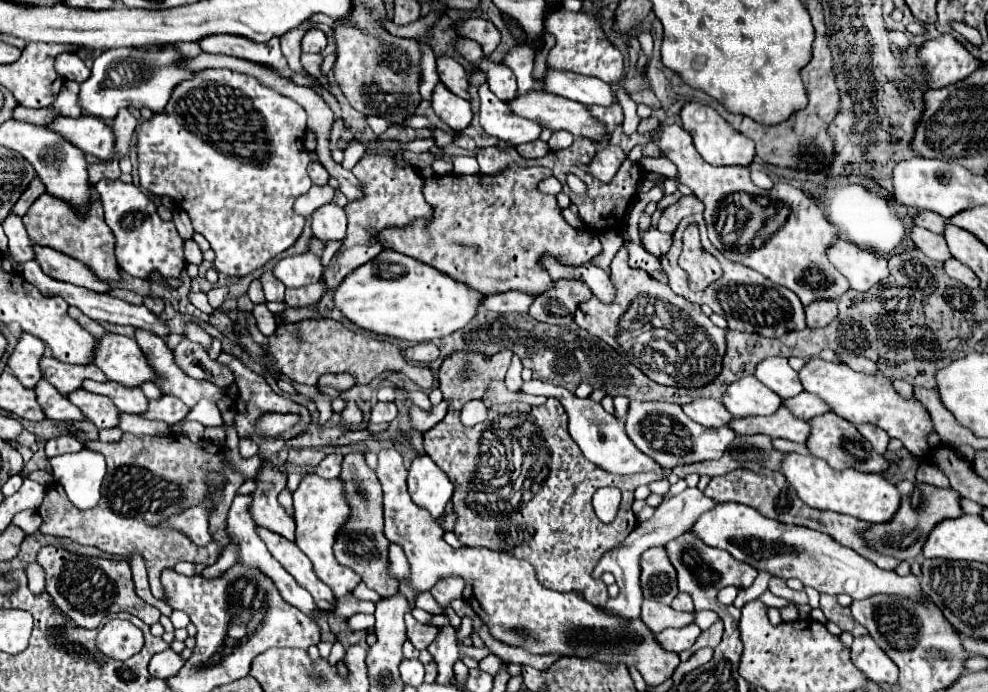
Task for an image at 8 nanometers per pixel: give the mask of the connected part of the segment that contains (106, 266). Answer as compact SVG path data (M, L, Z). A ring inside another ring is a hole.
M43 194L33 202L29 212L23 216L23 224L27 228L29 238L39 246L51 246L75 260L87 264L97 276L109 276L109 280L119 280L119 266L115 262L115 238L105 224L103 206L99 200L93 200L93 206L85 218L79 218L73 208L49 194Z

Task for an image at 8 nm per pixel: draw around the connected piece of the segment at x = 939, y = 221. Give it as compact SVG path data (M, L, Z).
M921 212L915 220L913 220L917 226L921 226L921 228L927 228L927 230L931 230L931 232L935 232L935 234L943 234L945 232L945 226L949 224L949 220L943 220L941 216L937 216L935 212Z

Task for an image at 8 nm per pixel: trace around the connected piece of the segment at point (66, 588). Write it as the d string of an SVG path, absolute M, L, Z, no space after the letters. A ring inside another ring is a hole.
M43 546L37 554L37 562L45 572L47 594L53 598L57 608L81 628L97 628L103 618L121 610L141 618L149 626L159 622L161 612L135 594L131 568L125 558L91 558L73 554L61 546Z

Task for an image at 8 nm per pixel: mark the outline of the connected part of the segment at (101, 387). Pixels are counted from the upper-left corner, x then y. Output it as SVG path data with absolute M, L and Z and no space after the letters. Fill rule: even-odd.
M85 380L83 388L93 392L93 394L103 394L107 398L113 400L113 404L119 408L119 412L125 414L145 414L149 400L145 398L145 394L139 388L125 388L125 386L117 386L117 382L93 382L93 380Z

